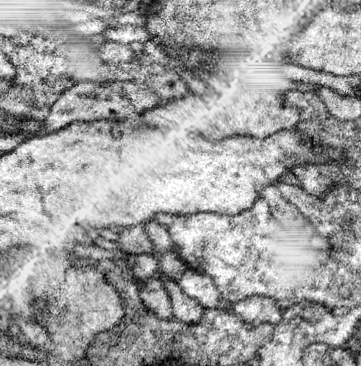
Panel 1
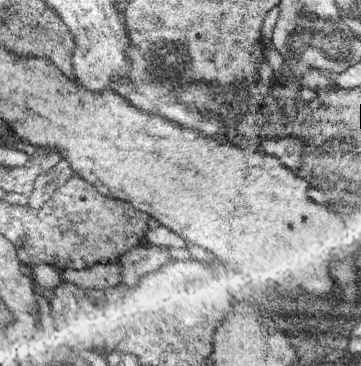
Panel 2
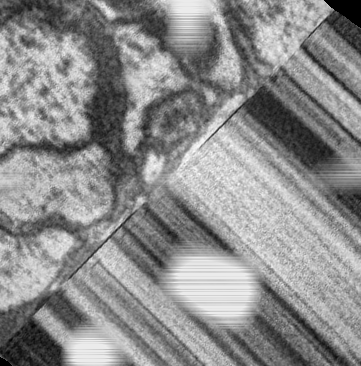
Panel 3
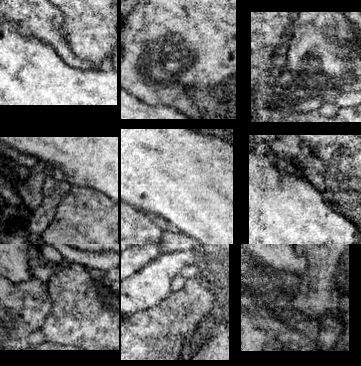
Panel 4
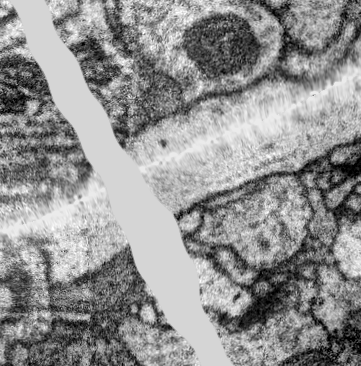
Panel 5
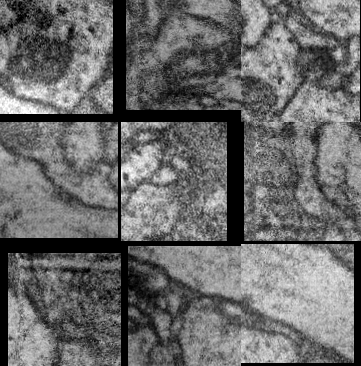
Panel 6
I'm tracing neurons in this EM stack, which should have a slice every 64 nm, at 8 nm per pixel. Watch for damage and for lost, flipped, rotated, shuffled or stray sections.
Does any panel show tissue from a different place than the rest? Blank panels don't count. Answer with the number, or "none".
3

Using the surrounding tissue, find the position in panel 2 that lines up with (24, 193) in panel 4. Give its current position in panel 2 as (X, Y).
(17, 184)

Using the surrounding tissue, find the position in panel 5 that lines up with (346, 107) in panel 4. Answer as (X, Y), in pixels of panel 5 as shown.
(17, 99)

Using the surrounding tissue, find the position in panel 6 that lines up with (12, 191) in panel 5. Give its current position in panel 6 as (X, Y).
(111, 309)

